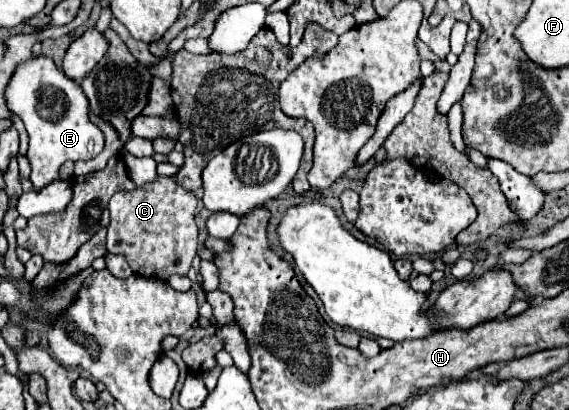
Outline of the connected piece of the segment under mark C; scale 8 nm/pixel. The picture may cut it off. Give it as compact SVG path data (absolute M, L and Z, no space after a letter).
M157 175L151 183L145 183L139 189L115 193L109 201L111 223L107 227L107 241L105 241L107 253L127 257L127 263L133 269L133 273L141 275L141 277L165 281L173 273L187 275L187 271L191 269L191 261L197 253L197 235L199 235L199 229L195 223L197 205L199 205L199 201L197 201L195 193L177 185L177 181L173 177Z

